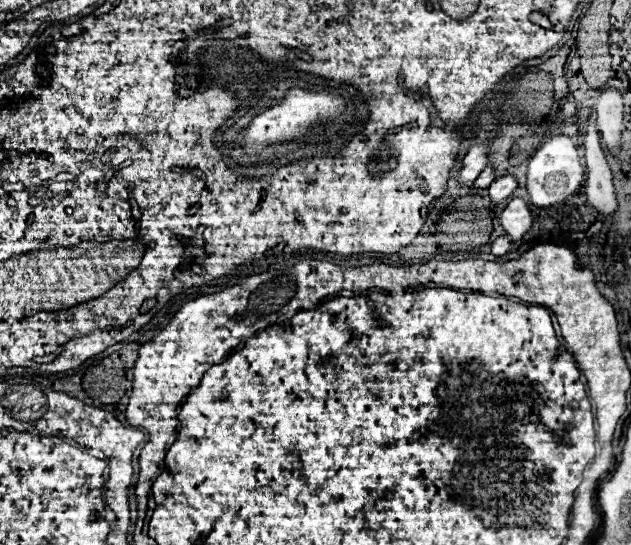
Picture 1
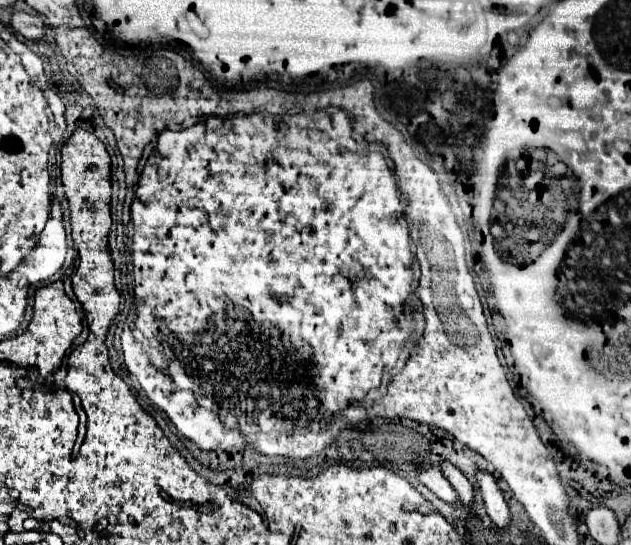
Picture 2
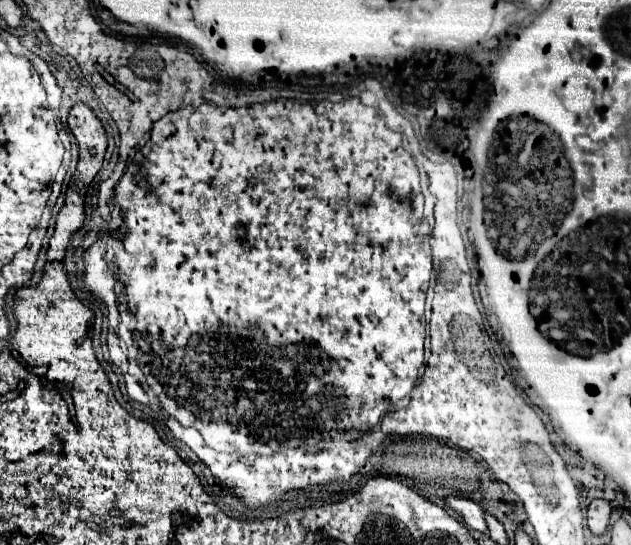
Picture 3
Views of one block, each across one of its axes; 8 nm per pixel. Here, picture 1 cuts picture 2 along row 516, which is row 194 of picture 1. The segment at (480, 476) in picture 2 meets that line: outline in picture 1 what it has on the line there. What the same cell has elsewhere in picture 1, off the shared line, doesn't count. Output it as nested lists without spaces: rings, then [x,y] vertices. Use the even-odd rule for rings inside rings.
[[[506,174],[506,176],[496,178],[496,180],[490,184],[488,192],[490,192],[490,198],[492,198],[494,202],[500,202],[500,200],[506,200],[516,188],[518,188],[518,180],[516,180],[512,174]]]

